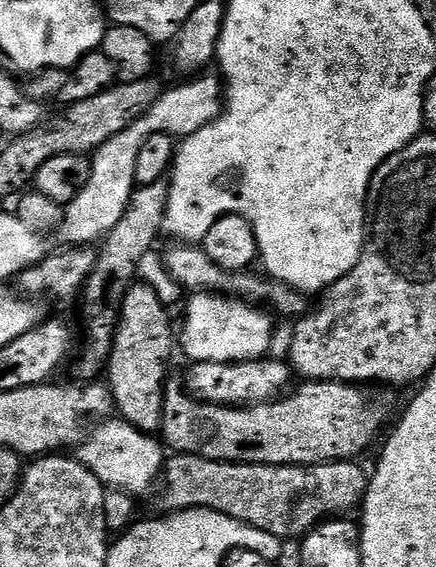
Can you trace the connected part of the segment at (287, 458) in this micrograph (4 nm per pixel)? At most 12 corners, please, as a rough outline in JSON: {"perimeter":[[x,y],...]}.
{"perimeter":[[307,380],[261,405],[165,388],[161,440],[240,465],[361,458],[393,392]]}

